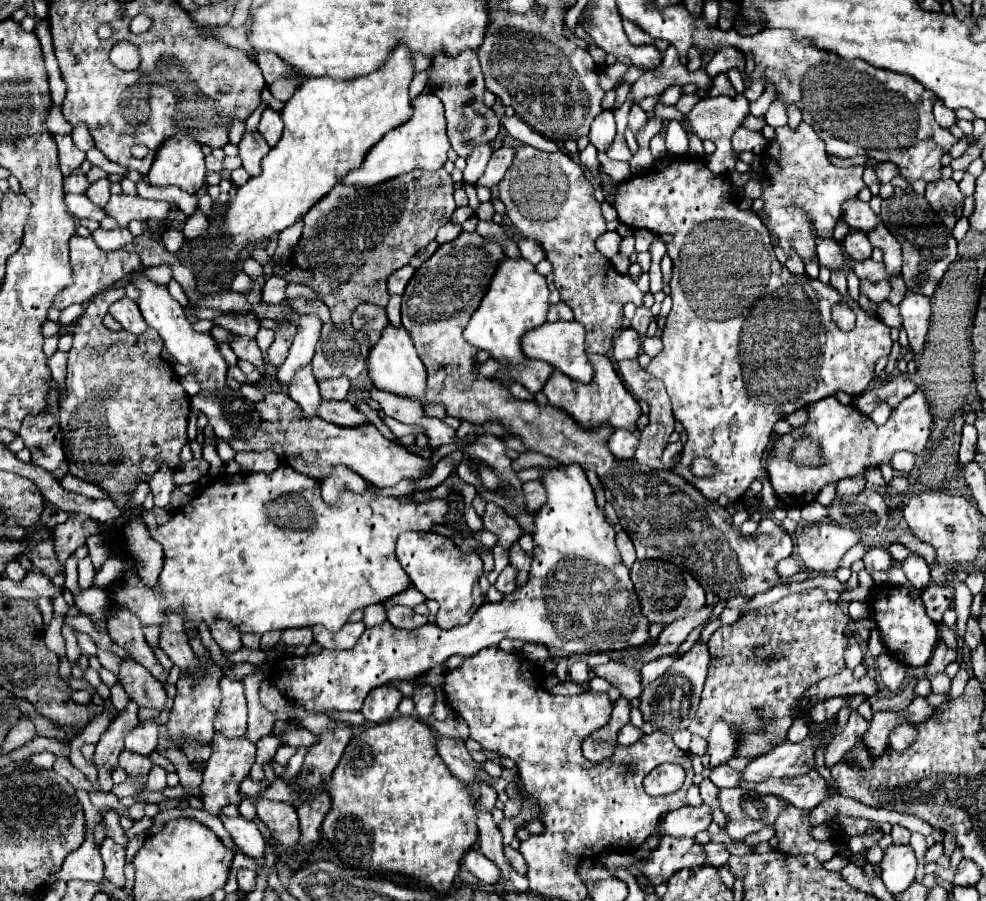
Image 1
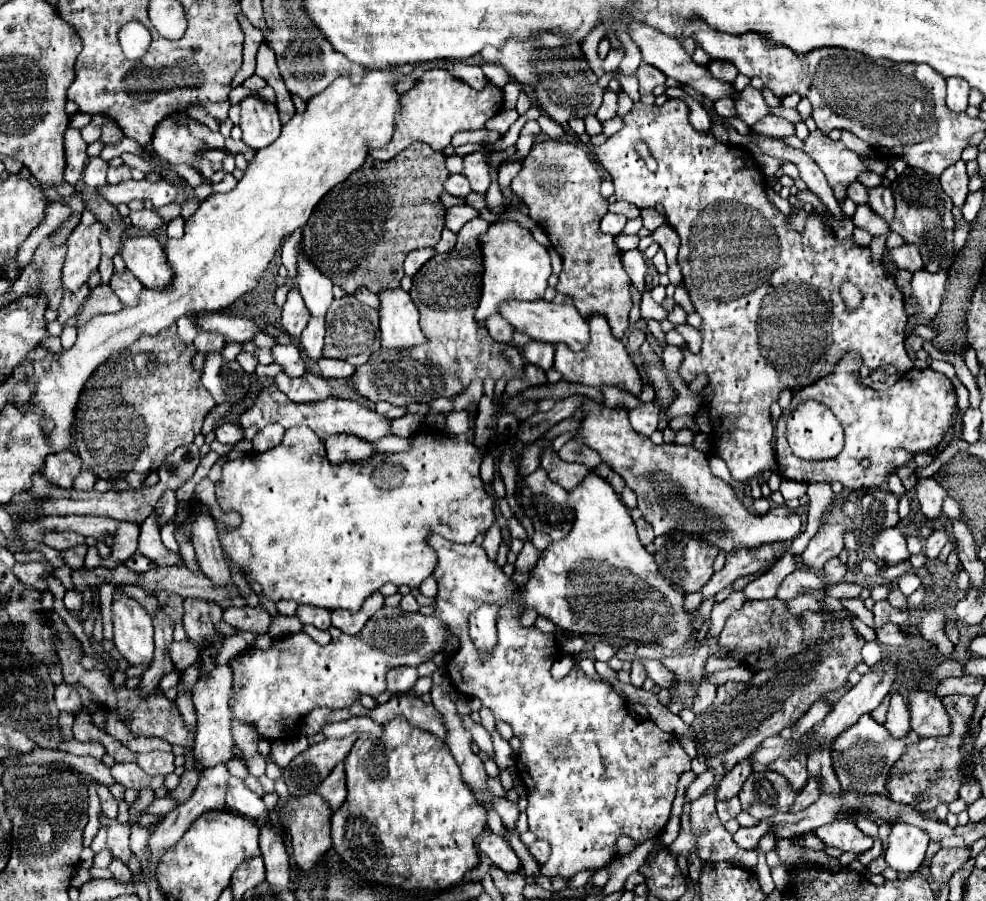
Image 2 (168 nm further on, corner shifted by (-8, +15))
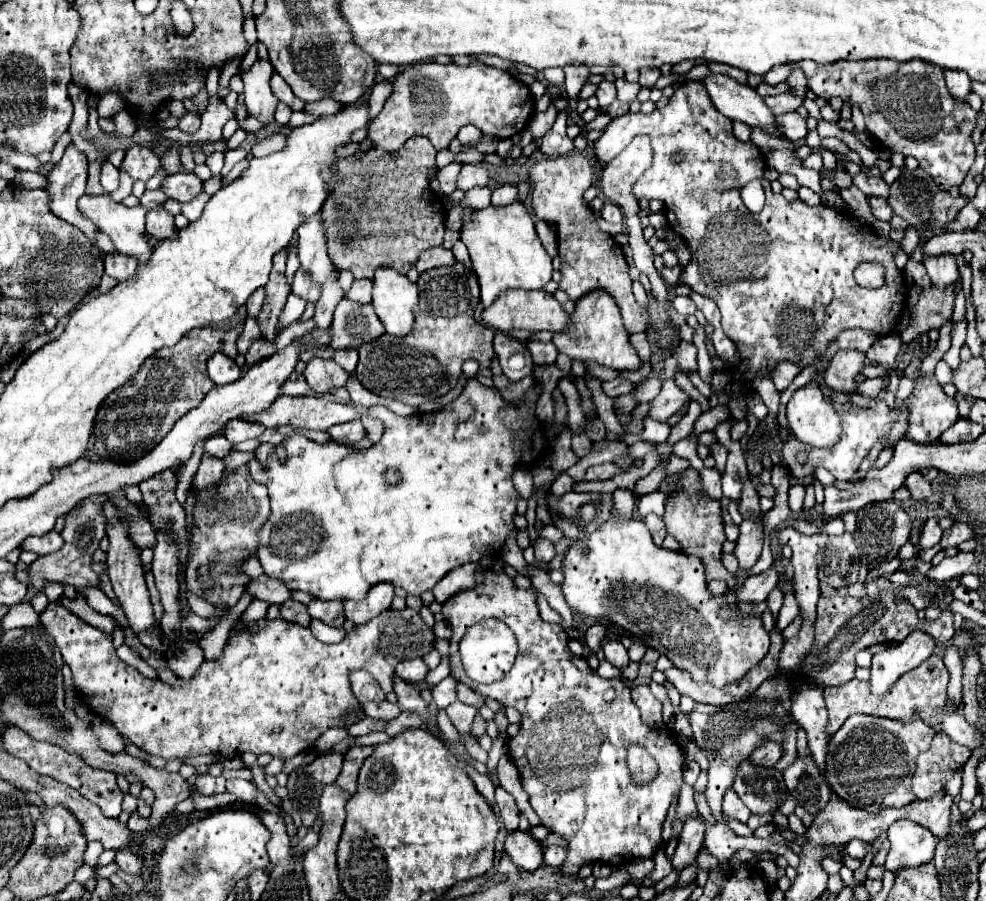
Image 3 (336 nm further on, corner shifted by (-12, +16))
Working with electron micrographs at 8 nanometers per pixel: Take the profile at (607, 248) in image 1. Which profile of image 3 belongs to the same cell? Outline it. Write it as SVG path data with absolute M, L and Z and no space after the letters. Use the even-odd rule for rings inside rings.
M606 202L602 208L602 218L610 224L624 224L624 214L620 212L620 208L616 208L616 204Z

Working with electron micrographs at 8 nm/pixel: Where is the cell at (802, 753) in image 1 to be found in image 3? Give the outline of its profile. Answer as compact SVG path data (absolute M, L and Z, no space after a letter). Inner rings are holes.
M912 632L896 648L886 648L872 658L870 666L870 692L884 696L896 684L896 680L908 670L922 664L934 650L936 642L924 632Z

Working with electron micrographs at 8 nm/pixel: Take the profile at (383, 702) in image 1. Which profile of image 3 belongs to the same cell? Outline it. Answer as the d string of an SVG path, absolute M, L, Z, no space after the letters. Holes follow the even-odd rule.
M414 658L414 660L404 660L396 666L396 676L400 676L402 680L408 680L410 684L422 684L424 678L428 674L426 664L422 662L422 658Z

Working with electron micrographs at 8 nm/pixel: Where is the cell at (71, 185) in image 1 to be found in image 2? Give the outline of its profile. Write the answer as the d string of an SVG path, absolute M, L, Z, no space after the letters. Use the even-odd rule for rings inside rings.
M90 157L86 171L84 171L84 183L88 187L104 187L108 185L106 179L106 171L108 171L108 163L100 157Z

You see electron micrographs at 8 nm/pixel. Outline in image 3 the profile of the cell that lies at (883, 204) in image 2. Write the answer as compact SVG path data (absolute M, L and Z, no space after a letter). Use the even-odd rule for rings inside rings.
M860 172L858 176L854 176L854 186L858 186L866 196L880 196L880 198L888 198L890 186L882 180L882 176L874 176L874 178L866 178L864 172Z

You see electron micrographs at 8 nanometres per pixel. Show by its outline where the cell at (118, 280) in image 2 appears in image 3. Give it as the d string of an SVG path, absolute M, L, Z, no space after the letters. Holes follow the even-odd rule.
M106 254L106 260L104 260L106 274L116 278L118 282L124 282L130 276L134 276L136 266L138 266L138 260L130 258L130 256L124 256L124 254Z

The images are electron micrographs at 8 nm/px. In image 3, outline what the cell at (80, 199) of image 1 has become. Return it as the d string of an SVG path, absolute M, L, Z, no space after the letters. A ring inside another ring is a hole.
M178 172L168 176L166 182L160 186L160 190L166 194L166 198L184 204L200 194L202 180L194 172Z

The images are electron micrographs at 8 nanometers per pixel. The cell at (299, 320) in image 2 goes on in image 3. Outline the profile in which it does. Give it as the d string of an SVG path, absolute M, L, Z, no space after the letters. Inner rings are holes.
M298 270L292 282L292 294L314 304L320 298L320 286L314 284L314 280L310 280L302 270Z

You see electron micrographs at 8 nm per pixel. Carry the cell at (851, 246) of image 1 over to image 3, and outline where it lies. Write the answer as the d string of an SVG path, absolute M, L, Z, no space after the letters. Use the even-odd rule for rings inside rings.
M868 198L868 204L870 204L870 210L872 210L872 216L876 220L884 220L884 222L890 222L892 218L892 208L888 206L888 202L884 198Z

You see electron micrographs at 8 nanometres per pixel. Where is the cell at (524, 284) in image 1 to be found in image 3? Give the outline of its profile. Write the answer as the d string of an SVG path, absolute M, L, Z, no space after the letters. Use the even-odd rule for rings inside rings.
M514 202L510 206L474 212L474 222L460 232L460 240L466 244L482 288L482 306L488 308L506 290L542 290L552 278L552 260L546 254L528 210Z

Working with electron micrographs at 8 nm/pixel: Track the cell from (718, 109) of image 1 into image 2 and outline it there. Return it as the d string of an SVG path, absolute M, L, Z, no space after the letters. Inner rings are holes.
M748 85L742 93L740 93L740 101L734 101L738 117L746 123L746 125L754 125L756 121L760 121L762 117L766 117L770 113L770 107L766 105L762 91L754 89L752 85Z

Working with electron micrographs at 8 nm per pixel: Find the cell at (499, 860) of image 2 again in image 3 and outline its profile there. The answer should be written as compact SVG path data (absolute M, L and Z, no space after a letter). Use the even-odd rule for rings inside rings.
M510 832L504 842L504 852L522 870L536 870L542 864L542 848L528 832Z

